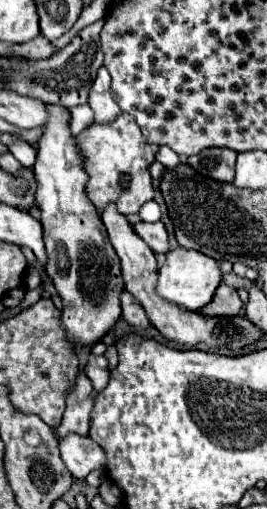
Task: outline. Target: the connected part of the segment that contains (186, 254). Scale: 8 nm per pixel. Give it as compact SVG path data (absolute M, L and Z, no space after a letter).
M178 246L166 254L166 264L158 270L156 294L180 308L198 312L212 300L220 282L222 282L222 272L220 272L216 260L212 260L200 252Z

